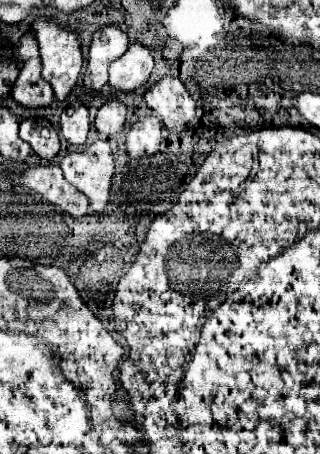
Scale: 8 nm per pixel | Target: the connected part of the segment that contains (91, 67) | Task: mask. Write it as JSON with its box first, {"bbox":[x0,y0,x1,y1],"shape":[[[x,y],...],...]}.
{"bbox":[84,26,128,90],"shape":[[[104,26],[92,36],[88,66],[84,74],[84,86],[90,90],[102,90],[108,82],[108,64],[120,58],[128,48],[128,34],[116,26]]]}

